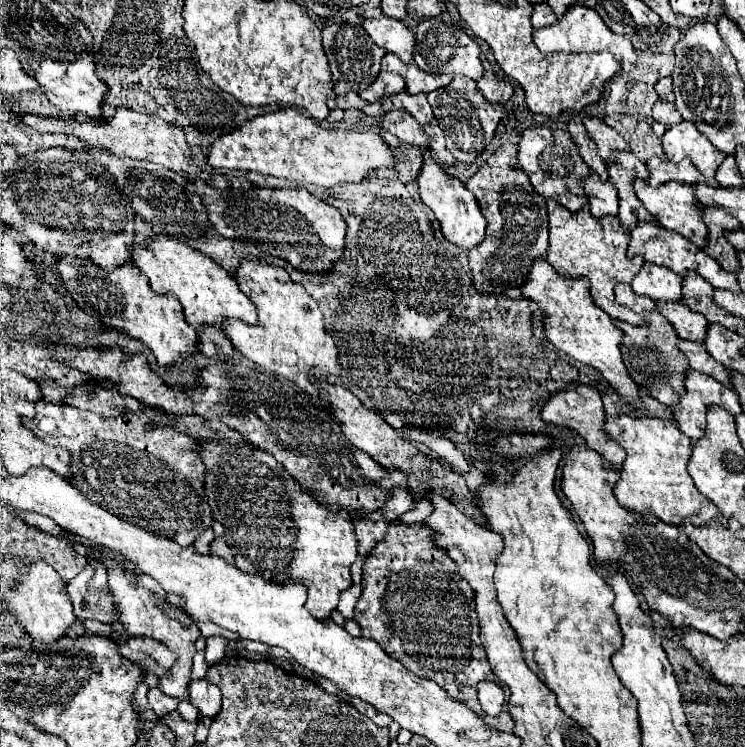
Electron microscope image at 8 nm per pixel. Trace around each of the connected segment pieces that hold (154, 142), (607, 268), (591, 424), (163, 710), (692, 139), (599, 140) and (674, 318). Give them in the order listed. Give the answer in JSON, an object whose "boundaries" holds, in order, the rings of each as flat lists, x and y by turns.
{"boundaries":[[[119,107,117,113,107,121,96,125,93,123,68,122,68,119,44,118,36,115,25,115,23,121,40,133,61,133,77,136,90,147,105,147,115,157,131,157,131,159,147,159,153,163,159,163,167,169,173,169,177,173,191,173,191,147,185,141,183,129,179,125,173,125,161,117,151,115,139,115,135,111]],[[555,199,547,201,549,211,549,247,547,247,547,261,555,265,557,269,563,269,563,273,571,273,577,277,589,279,589,293,597,307,601,307,611,319,621,319,631,325,643,323,643,319,633,313,631,309,619,305,613,297,615,283,631,283,633,277,639,273,644,264,642,257,628,258,625,249,629,245,629,231,621,225,619,217,605,215,605,217,593,217,589,213,589,207,583,207,581,211,569,211,555,203]],[[577,385,577,389,567,389,561,393,555,393,543,407,541,411,541,419,555,423,555,425,567,425,571,429,575,429,591,449,595,449,605,461,611,461,617,469,621,469,623,461,625,461,625,451,619,449,619,443,615,443,603,429,605,425,605,409,601,403,601,395,597,391,595,385]],[[149,689,149,705,157,713,157,717,163,717,163,715,169,715,177,709,179,699,165,695,161,689]],[[681,121,673,127,669,127,663,135,663,151,669,157,669,161,681,161,683,157,689,157,693,165,705,175,713,177,717,167,725,161,725,153,715,149,703,133,697,131,691,121]],[[585,117,583,125,585,125,589,137,597,143,601,159,607,161,611,157,613,149,629,149,627,143,623,141,623,137,613,127,609,127,605,121,601,121,599,117]],[[657,301,657,311,673,325,679,337,691,341,703,341,707,319,701,313,691,311,689,307,677,301]]]}

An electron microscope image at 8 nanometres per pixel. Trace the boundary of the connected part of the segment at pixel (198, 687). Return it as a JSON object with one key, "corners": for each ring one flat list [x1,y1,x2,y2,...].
{"corners":[[205,679,189,683,189,703,199,711,199,715,215,717,221,709,221,691]]}

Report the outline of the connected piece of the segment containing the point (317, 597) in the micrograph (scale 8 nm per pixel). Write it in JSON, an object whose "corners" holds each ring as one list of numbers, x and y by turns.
{"corners":[[211,443,203,445,203,461,207,467,205,493,213,509,213,517,225,527,225,541,235,557,235,567,239,571,257,575,271,583,301,583,309,589,309,611,319,621,331,617,337,609,339,597,351,583,351,565,357,559,357,535,351,517,345,513,331,513,319,505,301,485,287,473,287,469,267,451,261,451,253,445,229,445,229,443]]}

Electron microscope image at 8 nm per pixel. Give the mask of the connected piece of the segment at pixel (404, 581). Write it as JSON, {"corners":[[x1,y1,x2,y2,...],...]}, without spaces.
{"corners":[[393,521,387,529,387,537,375,545,369,553,367,561,363,563,363,593,359,597,355,609,355,621,359,621,363,635,375,639,387,655,401,661,411,673,419,677,433,679,439,687,443,687,451,697,465,703,473,709,487,725,503,731,513,731,515,723,509,711,503,711,497,717,489,717,483,713,477,701,477,683,481,679,495,681,495,675,489,667,485,647,479,639,479,617,475,613,475,593,471,585,459,575,457,563,449,557,445,549,437,545,437,533,431,531,427,525,401,525]]}

